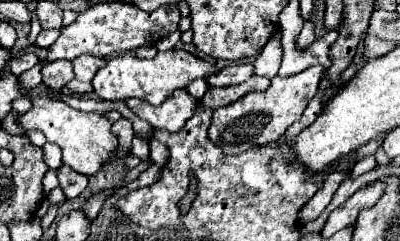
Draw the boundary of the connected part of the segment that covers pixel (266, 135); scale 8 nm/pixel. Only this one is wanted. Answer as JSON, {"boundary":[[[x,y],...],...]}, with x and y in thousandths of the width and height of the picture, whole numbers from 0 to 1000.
{"boundary":[[[803,274],[768,282],[753,307],[718,315],[718,324],[688,315],[678,332],[678,357],[663,382],[623,382],[603,415],[543,448],[533,465],[528,523],[523,523],[523,581],[573,647],[688,589],[738,498],[753,490],[773,415],[793,390],[803,315],[808,315]]]}

